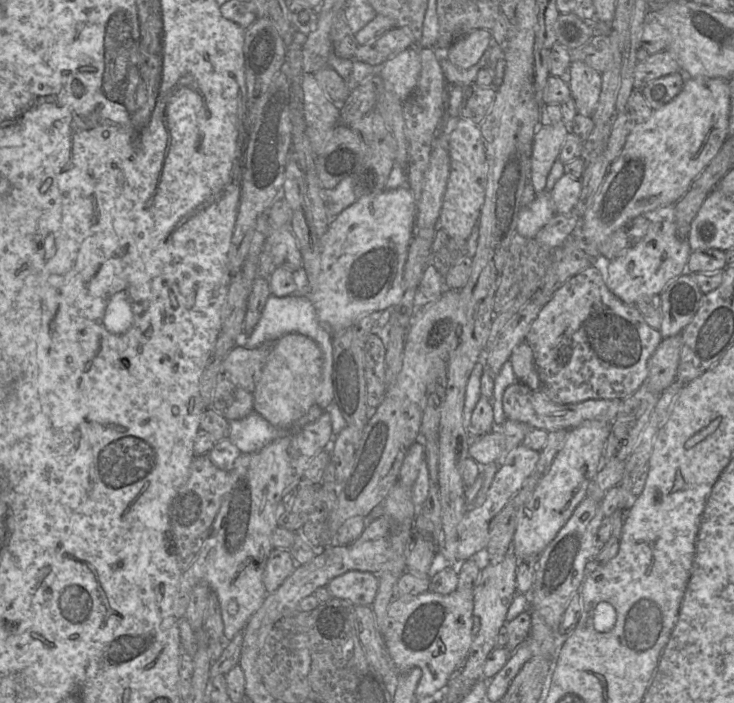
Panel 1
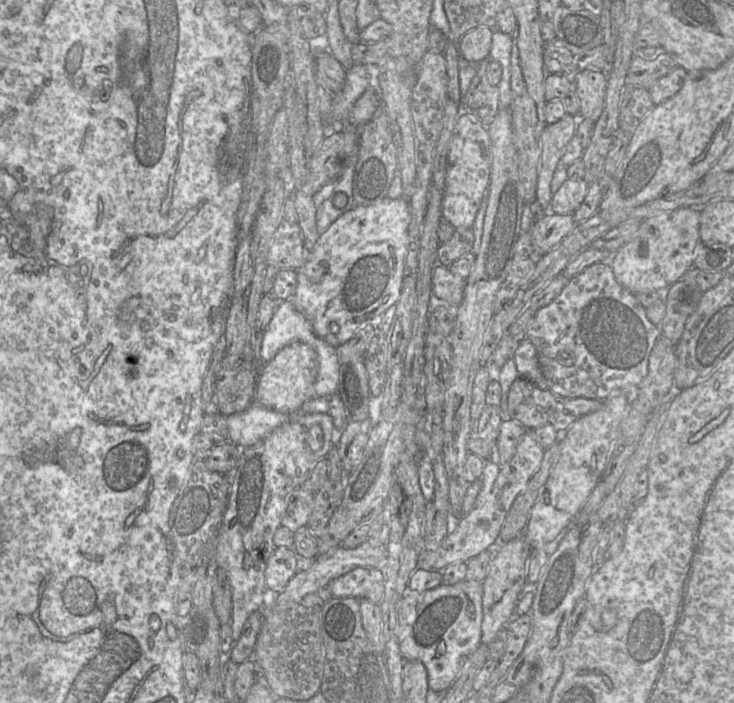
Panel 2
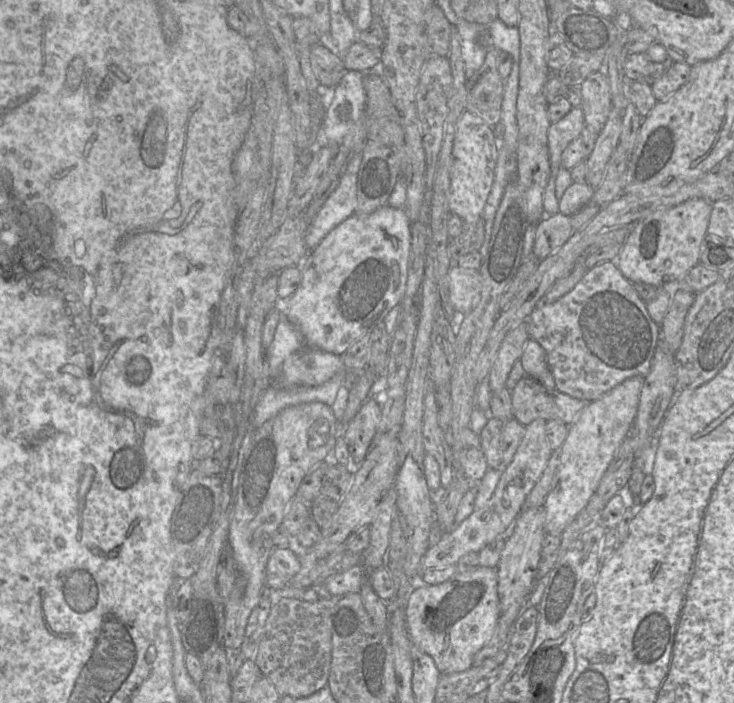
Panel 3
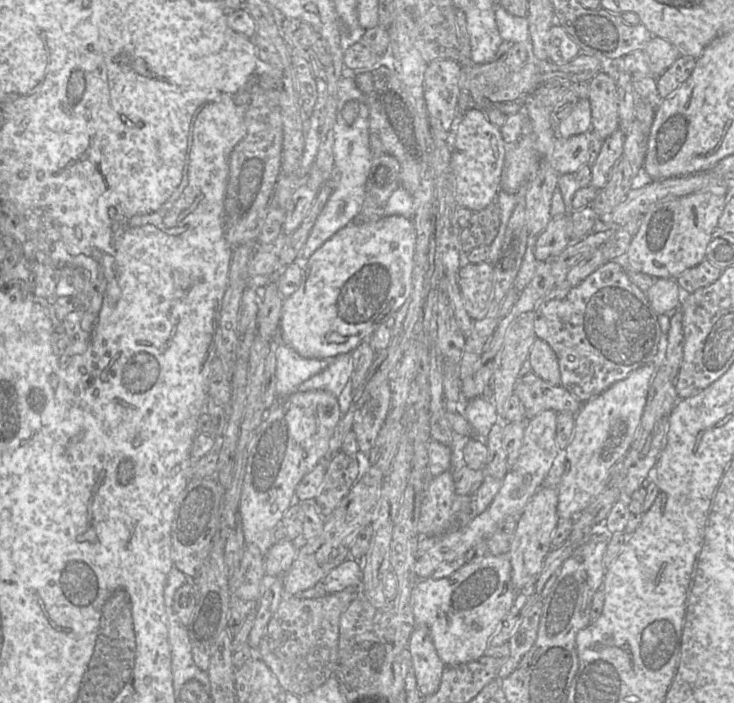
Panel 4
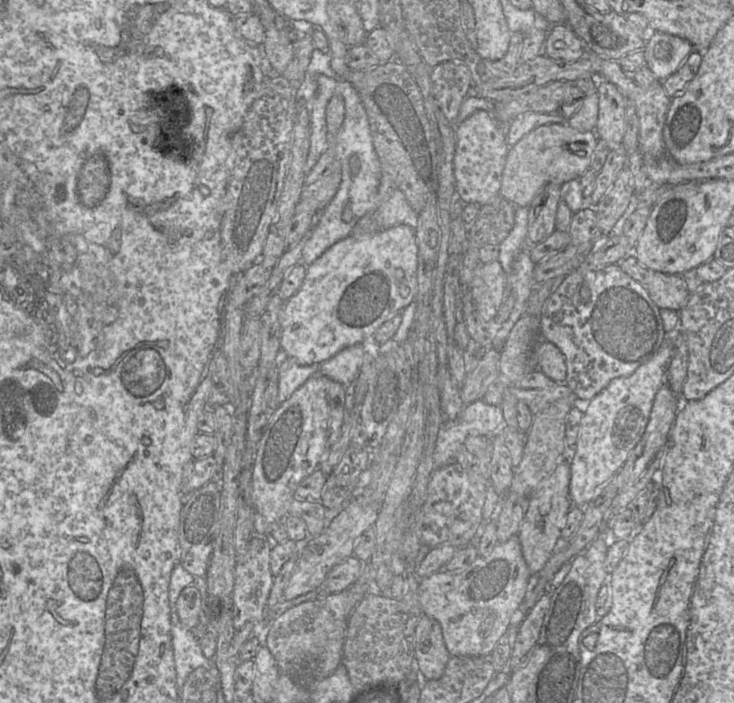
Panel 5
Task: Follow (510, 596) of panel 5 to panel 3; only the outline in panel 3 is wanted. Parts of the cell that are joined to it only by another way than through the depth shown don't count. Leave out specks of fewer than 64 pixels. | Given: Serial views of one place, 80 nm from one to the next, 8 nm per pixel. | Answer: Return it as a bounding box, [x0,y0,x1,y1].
[405,565,500,674]

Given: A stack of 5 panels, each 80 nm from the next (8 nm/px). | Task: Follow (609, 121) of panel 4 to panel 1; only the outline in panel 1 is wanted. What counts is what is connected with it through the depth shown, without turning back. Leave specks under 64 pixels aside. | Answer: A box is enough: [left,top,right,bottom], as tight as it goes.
[568,61,601,117]

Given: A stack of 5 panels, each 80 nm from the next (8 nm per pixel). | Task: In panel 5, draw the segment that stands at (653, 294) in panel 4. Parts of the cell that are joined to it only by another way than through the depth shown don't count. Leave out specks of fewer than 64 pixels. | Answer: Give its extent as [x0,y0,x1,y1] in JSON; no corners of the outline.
[645,270,691,311]

